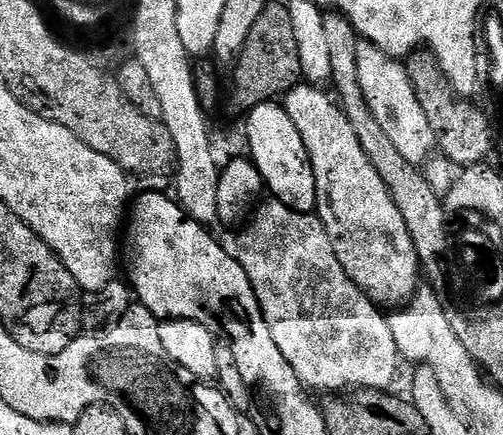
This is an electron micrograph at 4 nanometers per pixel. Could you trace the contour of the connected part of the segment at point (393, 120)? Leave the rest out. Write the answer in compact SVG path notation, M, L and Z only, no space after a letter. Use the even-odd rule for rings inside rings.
M360 40L357 44L357 65L359 67L360 88L374 112L375 118L384 126L388 138L400 149L400 154L408 158L408 162L419 166L425 165L430 151L436 145L432 126L428 126L428 118L416 98L416 90L412 90L412 82L408 78L405 67L395 57L380 50L370 41Z

